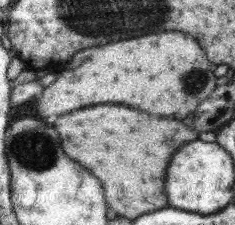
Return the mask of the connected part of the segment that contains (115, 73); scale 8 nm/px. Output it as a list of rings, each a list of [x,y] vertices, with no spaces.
[[[159,32],[151,36],[141,36],[139,40],[119,40],[115,44],[95,46],[78,51],[65,68],[58,73],[58,78],[44,88],[37,97],[37,112],[40,118],[69,114],[79,108],[93,104],[127,104],[131,108],[143,108],[153,116],[167,116],[183,120],[192,115],[198,106],[207,100],[215,90],[216,64],[206,55],[206,51],[190,33]]]

